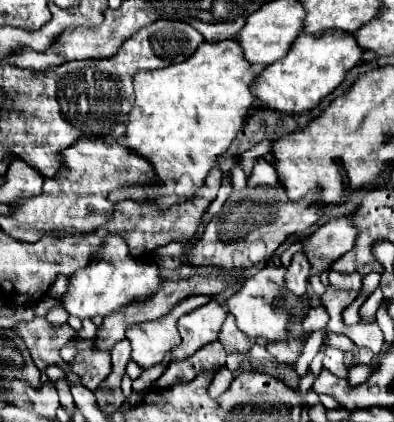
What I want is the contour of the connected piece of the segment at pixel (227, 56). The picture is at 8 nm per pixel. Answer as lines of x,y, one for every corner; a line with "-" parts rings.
236,38
222,40
222,42
204,42
200,48
184,62
152,70
152,72
138,72
134,76
134,94
136,106
128,114
128,128
126,128
126,146
134,148
142,156
152,160
156,174
164,180
164,188
160,192
152,192
152,188
130,188
130,190
116,190
108,196
112,202
126,200
156,200
160,208
168,208
170,204
178,204
190,200
194,192
204,184
208,172
218,166
218,158
230,148
232,140
246,124
246,116
254,106
252,84
258,78
258,72
252,70
252,64
244,58
242,46

